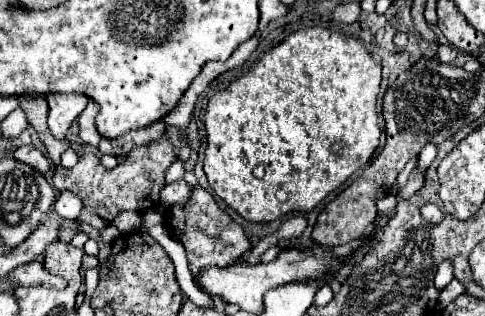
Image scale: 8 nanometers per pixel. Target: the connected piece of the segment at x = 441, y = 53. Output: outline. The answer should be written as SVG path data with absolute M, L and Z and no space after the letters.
M441 44L439 50L437 50L437 60L443 62L443 64L449 64L453 62L457 56L457 50L451 46L451 44Z

